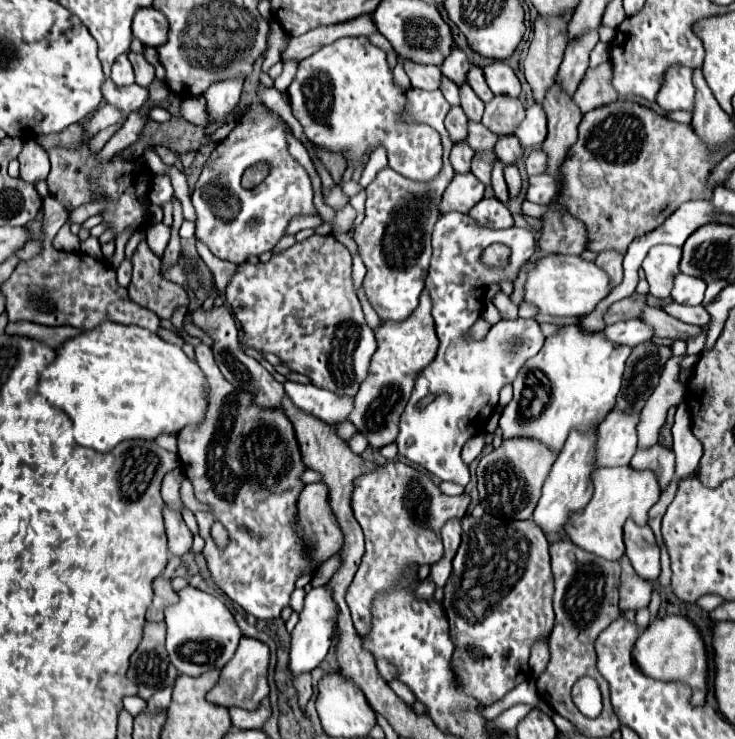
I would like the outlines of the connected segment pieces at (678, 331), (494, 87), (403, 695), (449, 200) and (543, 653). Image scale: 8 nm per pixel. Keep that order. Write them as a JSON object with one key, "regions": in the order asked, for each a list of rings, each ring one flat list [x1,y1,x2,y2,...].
{"regions":[[[645,306,641,318,645,322,651,322,651,326,655,328,655,336,659,338,671,338,671,340,689,340,701,334,701,326,693,326,693,324,685,324,673,316,669,316,665,310,661,308,651,308]],[[493,62,483,68,487,86,491,88,493,94,507,94,507,96,519,96,521,84,515,72,505,64,505,62]],[[393,680,393,682,389,682,389,686,391,686,391,690,393,690,405,704,413,704,413,702,415,702,415,696,411,694,411,690,409,690,403,682]],[[457,174,447,186,441,202,441,212,469,212,481,198,485,186,473,174]],[[547,638,535,642,535,646,531,648,531,658,529,658,529,666,533,670,533,676,543,674,545,666,549,662,549,646,547,646]]]}

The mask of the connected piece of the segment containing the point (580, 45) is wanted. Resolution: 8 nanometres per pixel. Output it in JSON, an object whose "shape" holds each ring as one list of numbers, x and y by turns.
{"shape":[[589,30,585,34,581,34,579,38,575,38,573,42,569,42,567,50,565,50,565,58,559,66,559,74,557,74,557,82,565,88,567,94,575,94,587,66,589,66,589,54,593,50,593,46,599,42,599,36,595,34,595,30]]}

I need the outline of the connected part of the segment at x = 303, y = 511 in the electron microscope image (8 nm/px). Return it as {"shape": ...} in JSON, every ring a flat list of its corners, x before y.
{"shape":[[307,484,299,496,299,534,307,534,315,544,315,558,331,558,343,546,343,532,331,512,327,486]]}

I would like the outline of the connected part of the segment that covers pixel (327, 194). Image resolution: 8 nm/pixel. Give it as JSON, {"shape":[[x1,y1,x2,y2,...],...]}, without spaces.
{"shape":[[333,186,331,190,323,190,323,202,327,206,331,206,333,210,341,210,349,204,349,198,347,198,347,194,343,194,341,186]]}

